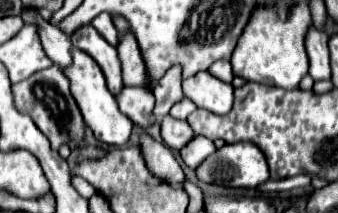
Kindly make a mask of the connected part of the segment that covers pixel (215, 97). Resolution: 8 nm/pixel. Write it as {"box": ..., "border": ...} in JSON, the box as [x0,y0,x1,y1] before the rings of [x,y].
{"box":[182,71,234,115],"border":[[[208,71],[188,77],[182,85],[188,99],[216,115],[226,115],[234,105],[234,87],[212,77]]]}

